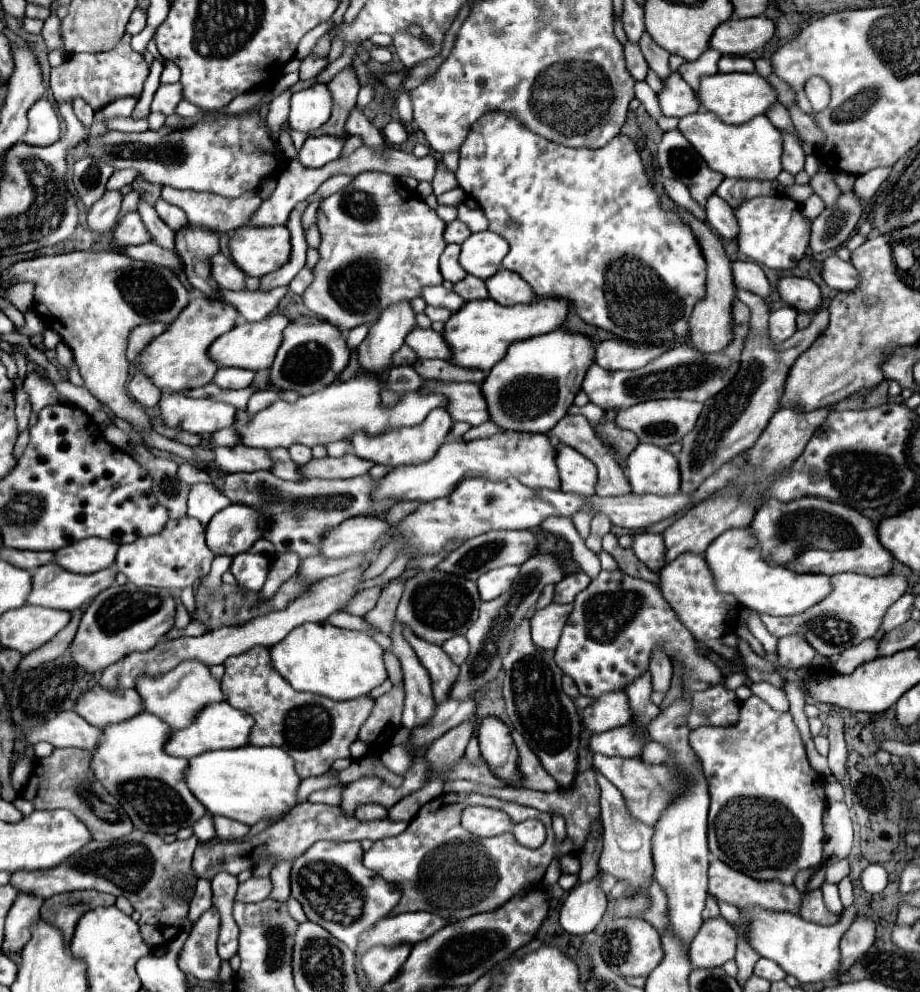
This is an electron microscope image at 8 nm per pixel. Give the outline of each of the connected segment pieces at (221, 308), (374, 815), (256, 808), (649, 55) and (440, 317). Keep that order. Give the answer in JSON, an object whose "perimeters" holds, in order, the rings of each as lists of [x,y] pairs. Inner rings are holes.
{"perimeters":[[[[206,296],[192,298],[190,304],[182,310],[182,314],[166,328],[166,332],[154,338],[148,348],[140,354],[138,364],[142,366],[142,372],[152,378],[158,388],[170,388],[172,392],[210,384],[220,366],[208,356],[208,348],[218,336],[236,326],[238,316],[240,314],[234,306],[228,306],[220,300],[216,302],[214,298]]],[[[362,804],[356,810],[356,818],[362,820],[362,822],[380,820],[380,818],[386,818],[386,816],[388,816],[388,810],[384,810],[384,806],[380,806],[380,804]]],[[[242,746],[232,750],[204,752],[190,760],[186,770],[186,782],[192,794],[206,806],[214,816],[226,816],[236,822],[254,826],[260,820],[278,822],[284,814],[298,804],[296,792],[300,786],[300,776],[294,770],[292,756],[276,746]]],[[[646,32],[642,34],[642,38],[640,38],[638,44],[640,44],[640,50],[642,50],[648,66],[650,66],[660,78],[666,78],[666,76],[670,74],[670,68],[668,68],[668,58],[670,58],[670,54],[668,54],[668,50],[664,50],[662,46],[658,46]]],[[[426,306],[426,316],[432,320],[432,322],[446,322],[450,318],[450,312],[446,308],[434,308],[434,306]]]]}

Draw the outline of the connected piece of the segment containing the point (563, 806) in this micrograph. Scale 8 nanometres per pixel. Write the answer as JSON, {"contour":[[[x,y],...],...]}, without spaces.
{"contour":[[[594,770],[578,772],[576,778],[574,778],[574,784],[570,788],[560,788],[556,792],[538,792],[538,790],[530,790],[530,788],[512,788],[512,786],[494,788],[494,786],[484,786],[480,782],[468,782],[468,780],[448,780],[446,786],[444,786],[444,792],[482,792],[482,794],[498,796],[502,800],[518,802],[522,806],[536,808],[540,812],[560,814],[566,820],[566,830],[568,830],[568,838],[574,844],[574,854],[578,854],[582,850],[582,846],[588,838],[590,826],[600,818],[600,786],[596,782],[596,772]]]}

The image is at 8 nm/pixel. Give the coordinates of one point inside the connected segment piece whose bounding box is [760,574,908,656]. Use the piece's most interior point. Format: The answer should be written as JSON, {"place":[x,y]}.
{"place":[853,612]}

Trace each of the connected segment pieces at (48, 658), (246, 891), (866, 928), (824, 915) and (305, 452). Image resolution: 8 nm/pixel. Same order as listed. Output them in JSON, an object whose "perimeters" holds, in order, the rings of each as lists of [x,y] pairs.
{"perimeters":[[[[78,608],[72,612],[72,622],[60,630],[60,634],[56,634],[56,638],[52,638],[50,642],[46,642],[44,646],[40,646],[40,650],[32,650],[32,654],[26,654],[22,656],[16,672],[28,672],[40,664],[46,664],[46,662],[54,662],[58,656],[62,656],[66,652],[66,648],[70,646],[74,634],[76,634],[76,626],[80,622],[80,616],[82,616],[82,610],[84,608]]],[[[250,878],[238,886],[236,900],[238,902],[260,902],[268,898],[270,888],[272,888],[270,878]]],[[[858,916],[852,926],[848,928],[848,932],[842,936],[842,942],[840,942],[840,970],[838,974],[844,974],[854,962],[858,956],[866,954],[868,948],[874,944],[874,938],[876,938],[876,928],[874,928],[874,922],[864,918],[864,916]]],[[[810,890],[804,894],[804,902],[800,906],[800,916],[804,920],[816,922],[816,924],[836,924],[842,914],[832,914],[824,900],[822,900],[822,890]]],[[[302,444],[290,446],[290,448],[288,448],[288,452],[290,452],[292,460],[294,460],[298,466],[306,464],[306,462],[312,458],[312,452],[310,452],[310,448],[308,448],[308,446],[302,446]]]]}

